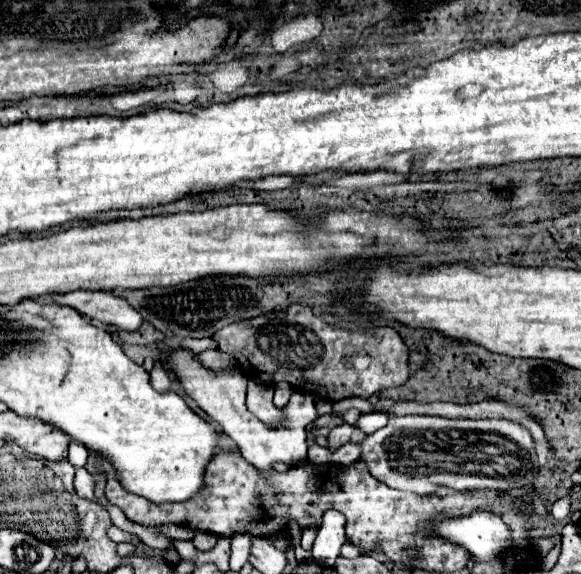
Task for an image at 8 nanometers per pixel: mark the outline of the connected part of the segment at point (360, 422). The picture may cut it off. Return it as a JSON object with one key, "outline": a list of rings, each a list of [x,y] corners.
{"outline":[[[370,412],[370,414],[362,414],[358,420],[356,420],[356,428],[368,436],[368,432],[376,432],[380,428],[384,428],[388,424],[388,414],[386,412]]]}

